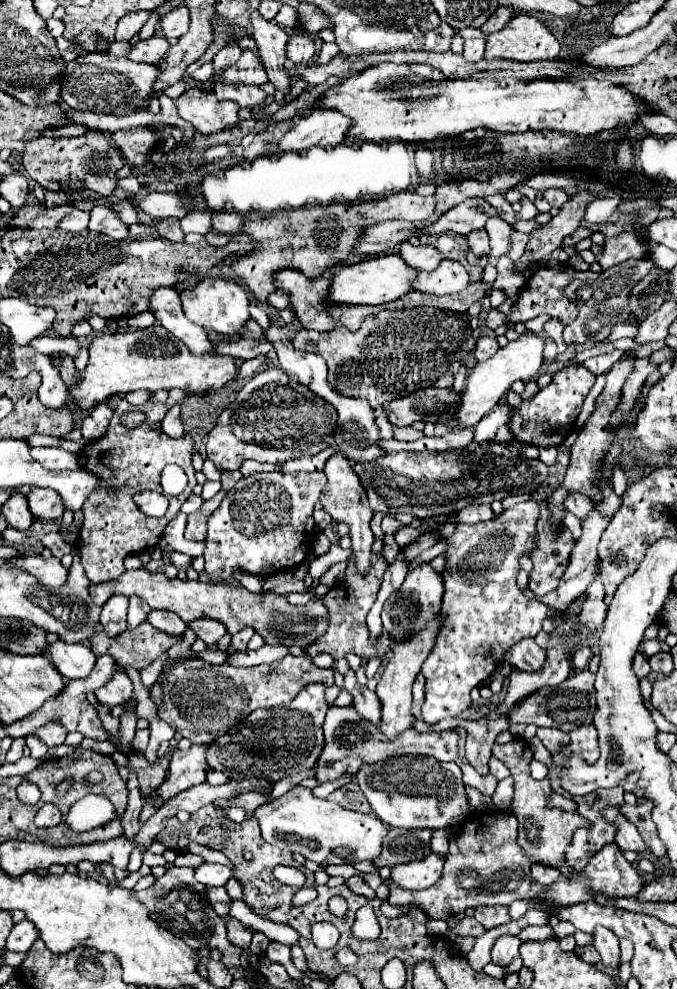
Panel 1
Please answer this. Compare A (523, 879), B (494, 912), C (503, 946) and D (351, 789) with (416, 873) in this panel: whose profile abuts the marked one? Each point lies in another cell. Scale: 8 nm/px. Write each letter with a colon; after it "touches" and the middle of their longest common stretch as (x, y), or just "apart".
A: touches (424, 888)
B: apart
C: apart
D: apart

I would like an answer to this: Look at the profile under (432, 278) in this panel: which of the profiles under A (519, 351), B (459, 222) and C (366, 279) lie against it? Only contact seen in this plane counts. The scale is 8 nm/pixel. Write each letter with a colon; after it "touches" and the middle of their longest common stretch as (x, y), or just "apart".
A: apart
B: apart
C: touches (414, 280)

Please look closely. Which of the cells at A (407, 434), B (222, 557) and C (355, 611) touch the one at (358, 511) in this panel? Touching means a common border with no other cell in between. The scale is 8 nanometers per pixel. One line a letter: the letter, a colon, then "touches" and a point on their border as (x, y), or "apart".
A: apart
B: touches (324, 486)
C: touches (358, 570)

